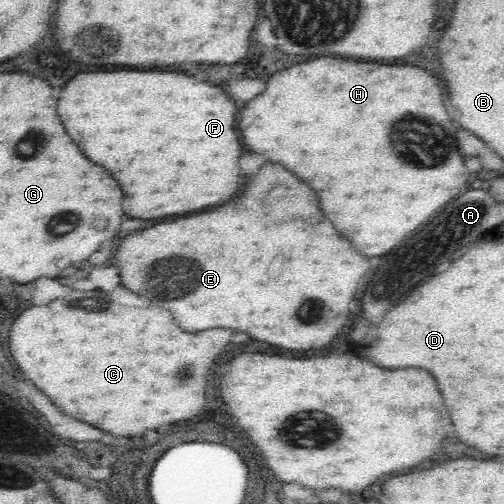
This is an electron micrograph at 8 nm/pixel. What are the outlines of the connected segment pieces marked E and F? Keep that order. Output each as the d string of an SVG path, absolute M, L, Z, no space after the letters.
M270 162L264 164L260 168L260 172L250 176L250 180L246 180L246 188L242 188L242 196L238 196L238 200L234 200L234 204L222 204L222 206L216 206L202 214L192 214L188 218L162 222L152 228L130 234L120 242L120 248L114 256L114 260L109 260L109 263L119 268L122 286L152 300L154 304L158 304L162 308L168 308L174 314L176 324L184 332L200 332L200 330L208 330L208 328L234 328L240 332L248 332L256 340L262 340L262 342L268 342L272 346L286 348L286 350L298 350L298 348L308 350L312 346L322 346L322 344L330 342L334 338L334 334L340 332L340 328L348 322L350 300L358 288L360 278L368 272L368 266L370 266L368 258L360 256L356 252L356 248L350 244L350 240L344 238L340 232L336 232L336 228L322 216L314 190L310 186L306 186L300 178L296 178L294 174L284 170L282 166L270 164Z
M80 72L72 80L68 80L68 86L62 90L62 94L58 98L58 116L60 116L66 132L70 134L72 142L80 148L80 152L92 164L106 168L118 180L126 198L134 198L134 208L130 208L130 212L126 212L126 216L138 216L144 220L152 220L152 218L160 218L160 216L194 212L194 210L202 210L202 208L216 206L216 204L230 200L236 194L236 190L240 188L240 184L236 184L236 182L240 182L238 160L240 160L242 144L238 138L238 130L236 130L236 106L220 86L216 88L216 86L210 86L204 82L196 84L190 76L184 76L180 72Z

